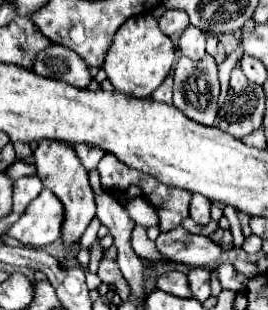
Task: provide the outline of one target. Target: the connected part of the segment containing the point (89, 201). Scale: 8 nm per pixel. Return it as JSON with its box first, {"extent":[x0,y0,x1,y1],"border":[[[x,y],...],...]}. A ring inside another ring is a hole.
{"extent":[33,144,95,248],"border":[[[39,144],[39,148],[33,152],[33,158],[39,180],[61,200],[65,208],[61,240],[63,246],[73,248],[75,244],[79,244],[83,232],[95,216],[95,198],[87,180],[87,172],[85,168],[81,168],[81,162],[77,162],[77,156],[73,156],[73,148],[69,148],[69,144]]]}

